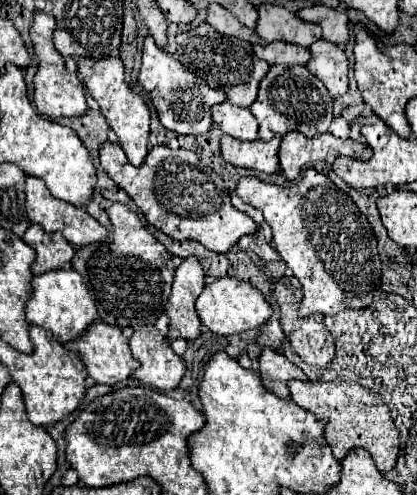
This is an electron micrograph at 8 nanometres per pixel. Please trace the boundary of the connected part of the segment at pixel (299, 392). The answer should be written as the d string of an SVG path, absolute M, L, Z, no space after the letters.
M290 381L288 387L292 393L292 401L296 405L304 407L306 411L312 411L316 417L330 419L330 423L324 429L324 439L332 447L332 453L338 461L342 461L350 453L350 449L362 447L374 457L382 473L394 467L400 453L400 433L392 421L386 401L378 393L368 391L358 383L338 383L338 381L328 383Z

